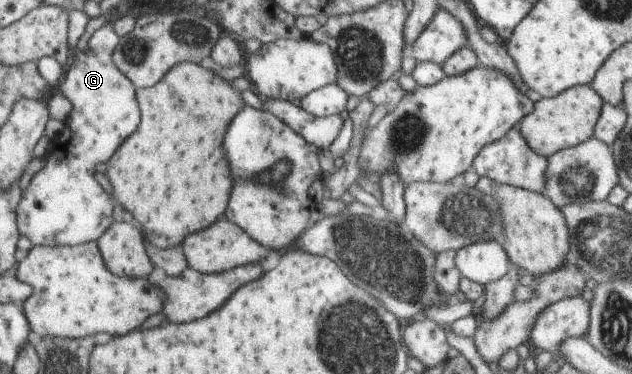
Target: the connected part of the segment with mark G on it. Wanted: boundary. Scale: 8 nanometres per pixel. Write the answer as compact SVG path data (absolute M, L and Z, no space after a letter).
M115 20L109 25L97 30L89 41L89 49L78 51L75 63L67 71L62 82L62 92L71 99L75 109L64 136L52 141L48 150L46 166L38 171L31 180L25 192L22 204L19 206L19 227L34 246L78 246L98 242L115 225L115 212L118 207L114 195L103 189L97 181L97 165L108 164L111 157L117 155L119 148L133 135L141 125L143 111L137 90L129 77L115 63L115 53L119 49L121 36L116 32Z

